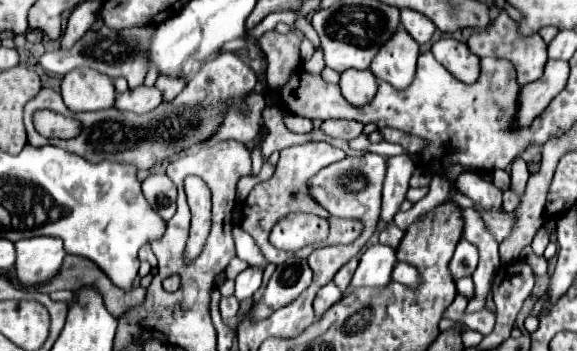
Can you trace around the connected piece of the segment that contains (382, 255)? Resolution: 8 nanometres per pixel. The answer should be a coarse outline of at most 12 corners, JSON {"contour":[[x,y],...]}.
{"contour":[[366,248],[350,288],[386,288],[396,250]]}

